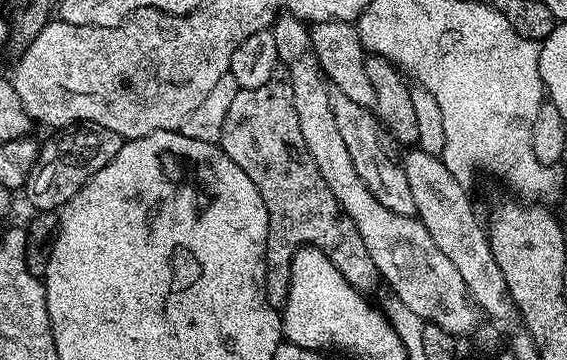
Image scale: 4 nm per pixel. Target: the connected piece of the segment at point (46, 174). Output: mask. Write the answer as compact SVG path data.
M84 123L73 127L63 127L55 130L54 135L47 143L43 142L38 148L38 160L32 169L32 177L26 183L24 196L34 206L35 212L53 211L57 212L90 178L116 153L120 153L123 140L112 129L104 129L104 125L95 123Z

